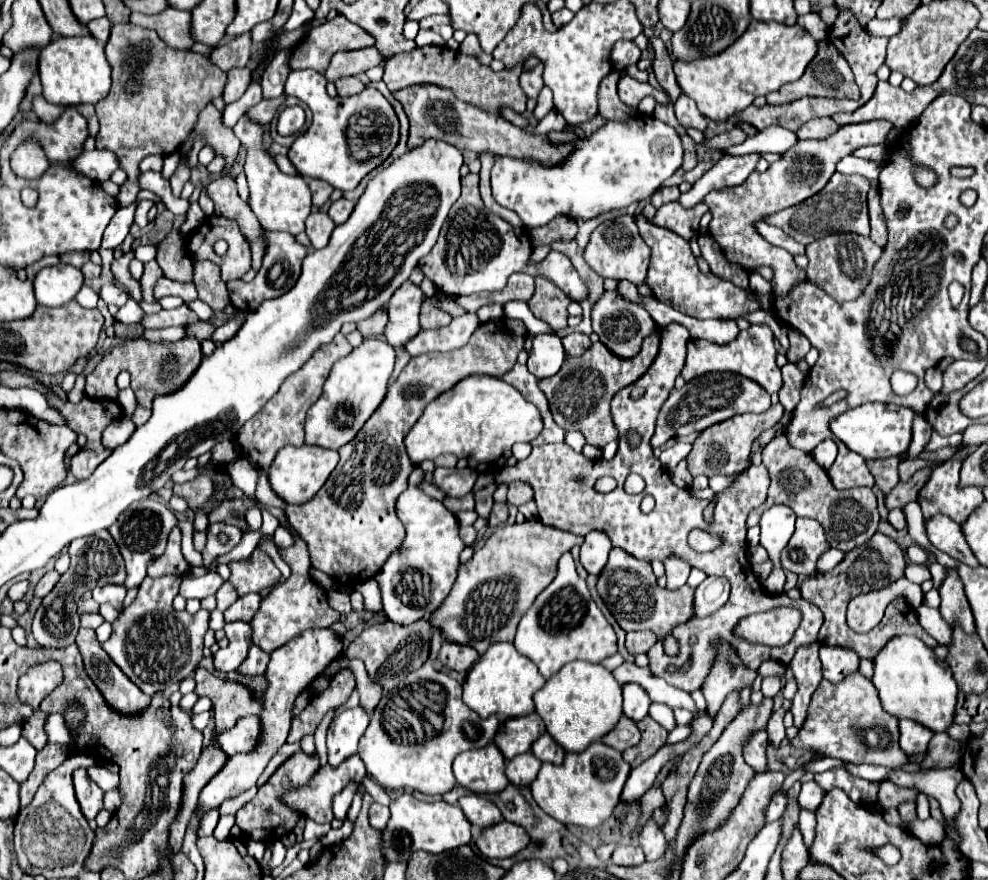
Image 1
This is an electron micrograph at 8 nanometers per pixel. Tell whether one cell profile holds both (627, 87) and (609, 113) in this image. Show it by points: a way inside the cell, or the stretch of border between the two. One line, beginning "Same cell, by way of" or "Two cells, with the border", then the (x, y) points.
Two cells, with the border (621, 75), (621, 78), (618, 80), (617, 85), (620, 100), (624, 104), (626, 104), (626, 106), (629, 106), (632, 110), (637, 111)

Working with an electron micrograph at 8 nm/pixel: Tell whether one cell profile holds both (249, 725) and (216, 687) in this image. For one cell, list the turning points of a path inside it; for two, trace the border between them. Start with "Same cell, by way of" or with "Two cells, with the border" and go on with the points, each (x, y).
Two cells, with the border (215, 738), (218, 734), (233, 728), (237, 721), (244, 716), (259, 715)

